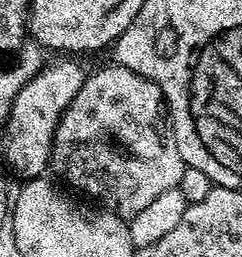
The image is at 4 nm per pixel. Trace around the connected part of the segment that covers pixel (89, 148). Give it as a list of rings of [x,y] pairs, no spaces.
[[[110,63],[104,69],[88,72],[84,86],[63,113],[52,143],[50,168],[56,169],[75,189],[80,189],[92,202],[129,219],[137,215],[165,191],[179,188],[179,180],[185,168],[177,151],[175,135],[171,132],[169,114],[161,87],[137,71],[129,71],[118,63]]]

